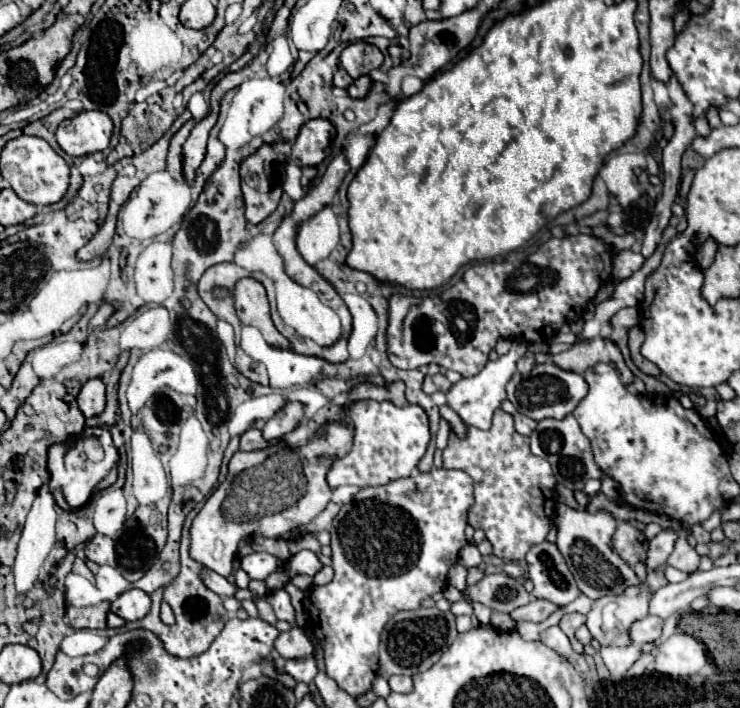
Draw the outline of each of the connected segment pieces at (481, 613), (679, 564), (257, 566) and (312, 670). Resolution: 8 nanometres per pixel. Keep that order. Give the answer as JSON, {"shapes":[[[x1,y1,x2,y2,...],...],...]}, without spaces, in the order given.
{"shapes":[[[468,601,470,605,472,605,472,609,474,609,474,615,478,617,478,621,482,623,482,625,486,625,488,621,490,621,490,615,492,615,492,609,488,609,486,605,482,605,482,603,476,603,476,601]],[[682,533,678,535,678,541,674,545,672,555,668,557,668,565,684,571,684,573,692,573,698,569,700,565,700,555,696,553,696,549,688,543,688,537]],[[250,553,242,557,242,569,250,575,250,579,264,579,276,571,278,565,272,565,272,555,268,553]],[[312,655,312,657,302,657,302,659,290,659,280,667,280,671,290,673,296,681,312,683,314,677,318,675,318,665,316,665,316,659]]]}

